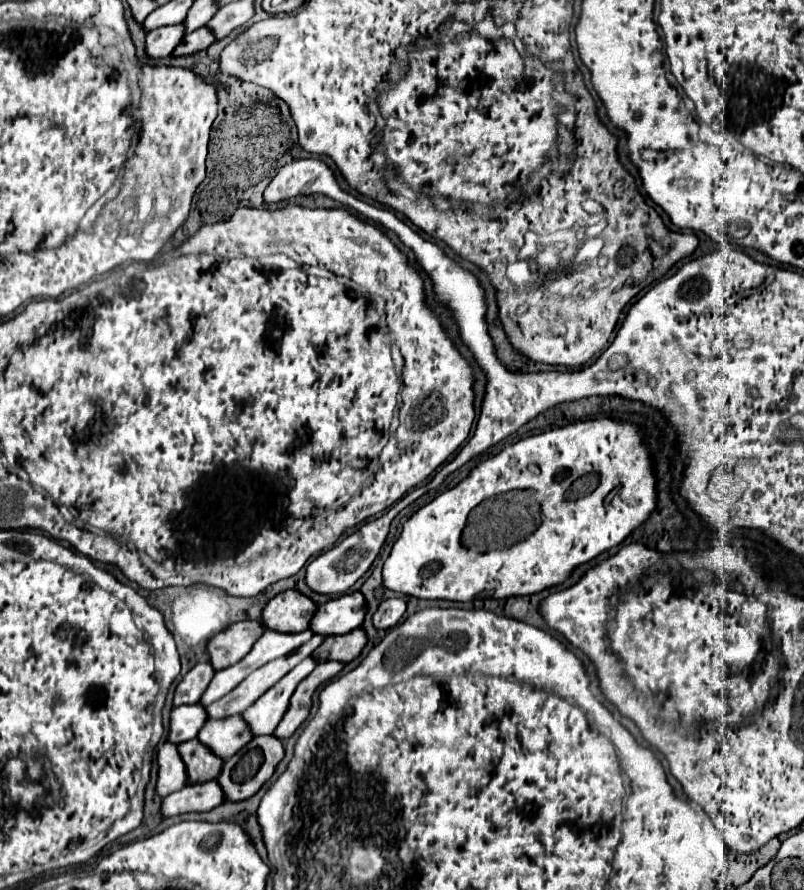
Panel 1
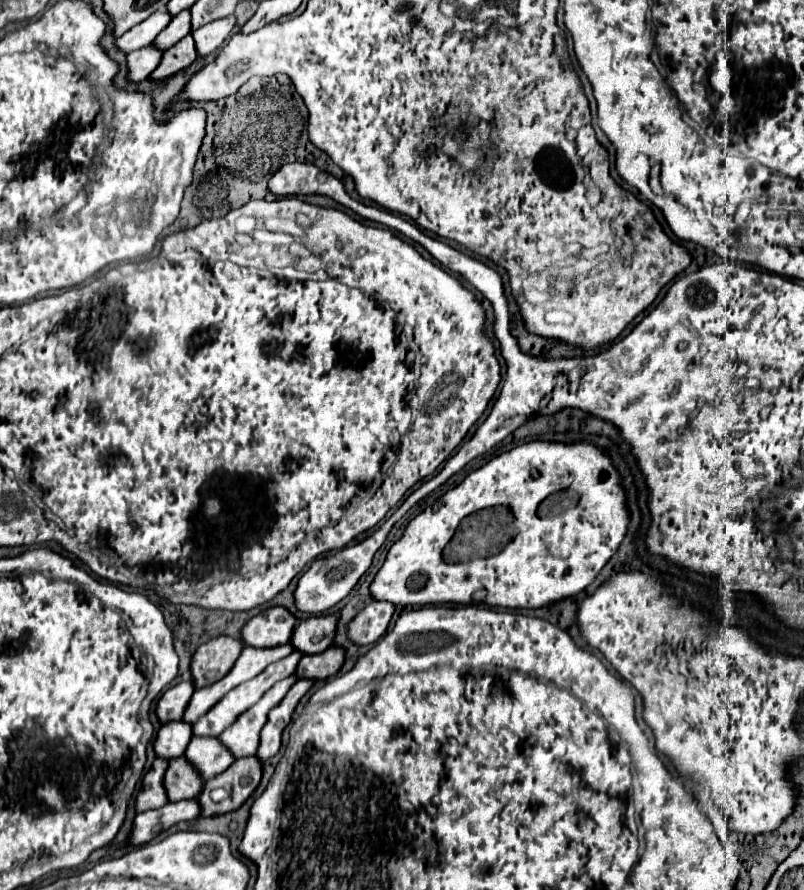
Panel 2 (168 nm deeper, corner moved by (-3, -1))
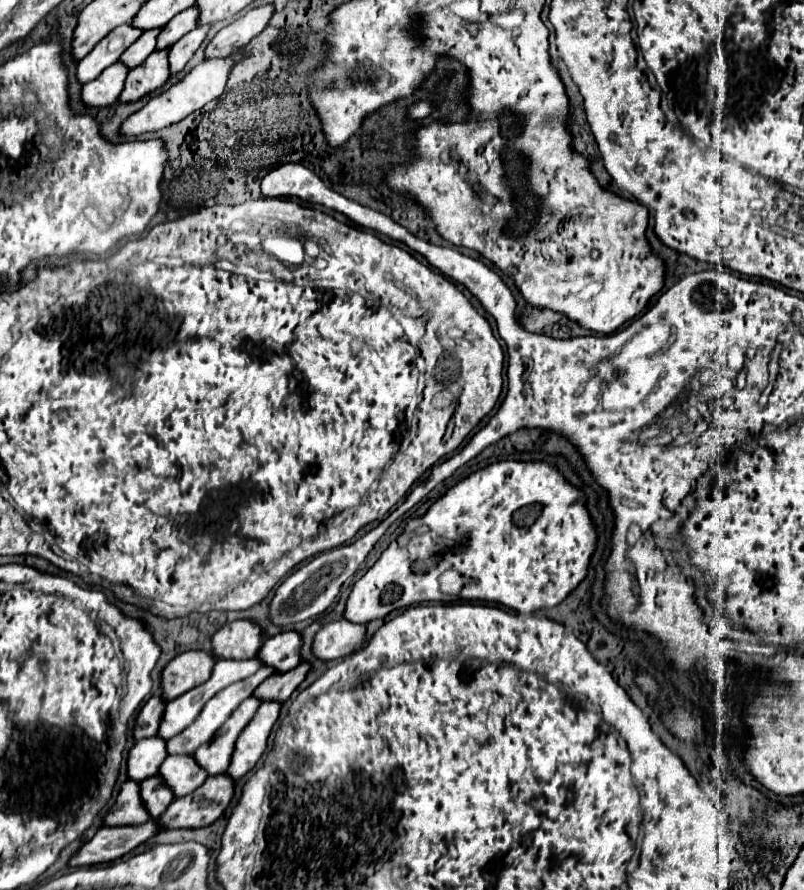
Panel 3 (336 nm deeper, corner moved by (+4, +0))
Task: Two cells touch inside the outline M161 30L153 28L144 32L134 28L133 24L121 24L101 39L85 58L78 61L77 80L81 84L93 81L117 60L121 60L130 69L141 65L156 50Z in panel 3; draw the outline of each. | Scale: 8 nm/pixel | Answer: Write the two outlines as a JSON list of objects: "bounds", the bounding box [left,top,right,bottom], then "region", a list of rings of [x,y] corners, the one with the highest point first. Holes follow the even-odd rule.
[{"bounds":[76,23,144,84],"region":[[[124,23],[113,29],[101,39],[93,50],[78,61],[76,67],[77,80],[81,84],[96,79],[100,73],[112,63],[120,60],[121,54],[137,41],[144,31],[134,28],[133,24]]]},{"bounds":[120,28,162,69],"region":[[[153,28],[145,31],[133,45],[129,46],[120,57],[127,67],[133,69],[141,65],[157,48],[157,37],[161,34],[162,28]]]}]

